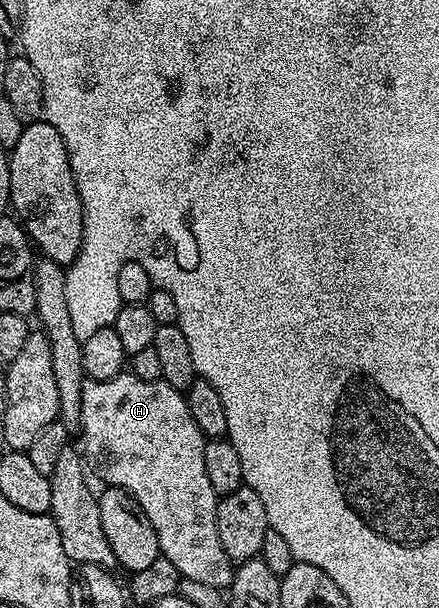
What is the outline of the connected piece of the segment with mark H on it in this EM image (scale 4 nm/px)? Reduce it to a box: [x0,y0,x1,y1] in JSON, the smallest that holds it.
[78,371,234,587]

